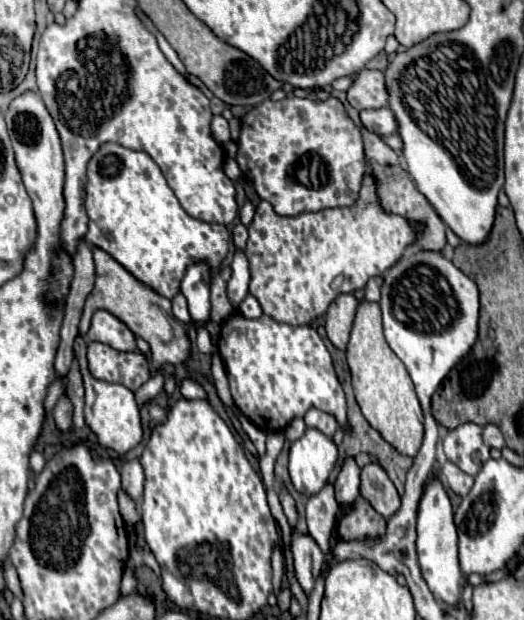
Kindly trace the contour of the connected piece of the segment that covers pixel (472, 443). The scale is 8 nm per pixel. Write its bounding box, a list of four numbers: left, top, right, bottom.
[442,422,490,476]

